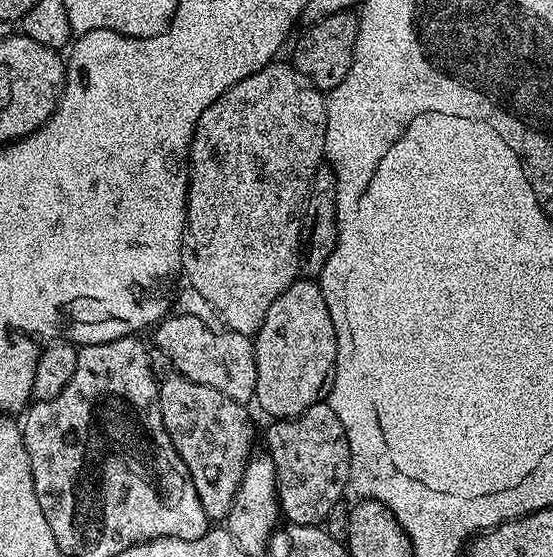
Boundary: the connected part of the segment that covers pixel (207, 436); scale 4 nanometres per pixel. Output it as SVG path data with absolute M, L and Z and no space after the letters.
M178 372L170 374L170 376L162 379L162 381L159 382L159 407L161 408L163 423L169 432L169 440L173 440L173 448L177 448L177 452L181 456L181 460L185 460L185 468L189 468L189 476L193 476L193 488L197 488L197 496L201 500L201 508L205 508L208 519L226 519L229 508L233 504L233 496L241 484L243 473L245 472L245 468L247 467L248 462L250 462L251 455L253 453L251 441L253 441L255 438L255 426L253 423L251 423L250 416L247 415L248 407L242 402L234 402L233 400L229 400L229 396L225 396L221 392L217 392L217 388L209 388L205 384L197 384L193 380L183 377L183 375Z

